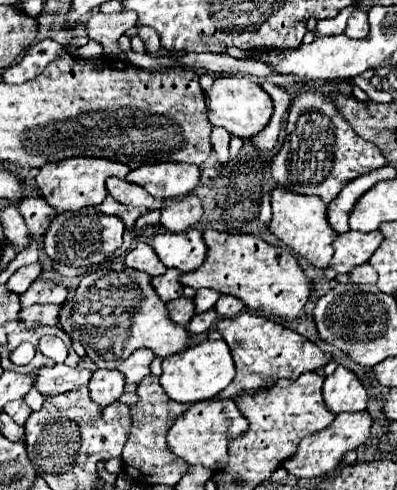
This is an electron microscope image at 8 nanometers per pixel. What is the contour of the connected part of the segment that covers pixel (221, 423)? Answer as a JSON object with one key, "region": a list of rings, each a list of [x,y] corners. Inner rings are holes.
{"region":[[[209,400],[193,404],[185,414],[181,414],[169,428],[167,444],[173,454],[183,458],[191,466],[205,466],[213,472],[223,470],[227,464],[229,442],[241,438],[249,430],[249,422],[237,408],[233,400]]]}

